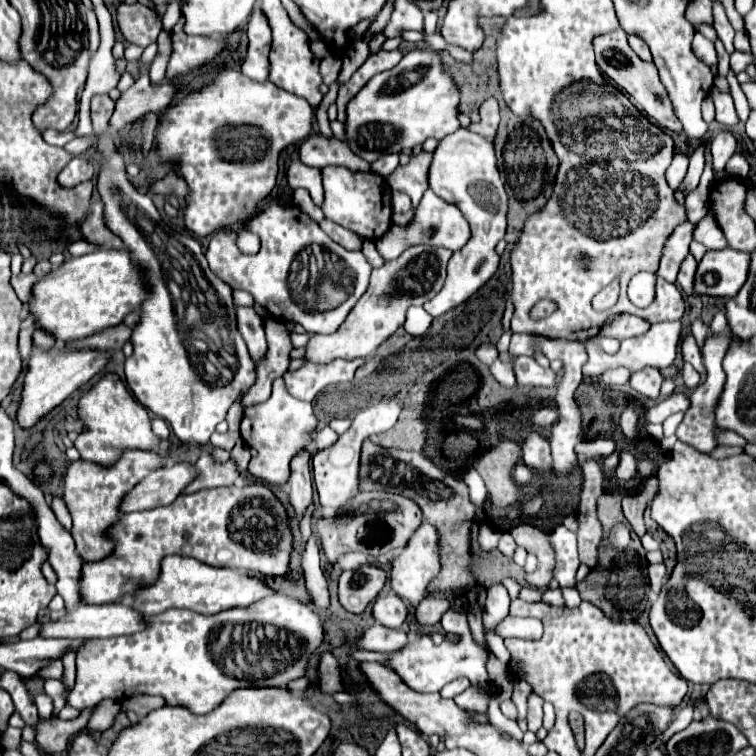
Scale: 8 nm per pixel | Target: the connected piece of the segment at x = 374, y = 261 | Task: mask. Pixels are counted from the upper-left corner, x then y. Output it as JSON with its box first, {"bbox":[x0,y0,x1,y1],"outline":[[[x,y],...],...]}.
{"bbox":[361,239,384,268],"outline":[[[365,239],[361,251],[372,265],[372,268],[378,268],[384,264],[384,259],[376,250],[376,245],[373,240]]]}

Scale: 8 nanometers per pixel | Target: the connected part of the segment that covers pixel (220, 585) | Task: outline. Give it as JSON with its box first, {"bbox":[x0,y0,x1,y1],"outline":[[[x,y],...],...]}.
{"bbox":[132,556,276,616],"outline":[[[166,556],[162,560],[158,582],[154,586],[138,590],[134,594],[132,606],[148,616],[162,614],[170,608],[188,608],[200,614],[216,614],[230,608],[248,608],[250,604],[256,604],[258,600],[272,594],[276,594],[274,588],[270,588],[262,578],[252,576],[248,572],[232,568],[214,568],[194,558]]]}

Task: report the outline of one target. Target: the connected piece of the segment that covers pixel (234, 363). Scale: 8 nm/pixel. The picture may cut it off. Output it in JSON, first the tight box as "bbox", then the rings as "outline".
{"bbox":[92,94,256,444],"outline":[[[107,94],[92,98],[92,122],[98,148],[104,152],[102,170],[98,172],[98,194],[104,204],[104,216],[110,230],[122,238],[124,246],[132,252],[132,258],[146,268],[146,280],[150,280],[152,296],[142,304],[142,320],[132,332],[134,354],[126,360],[126,384],[136,400],[156,416],[164,418],[174,434],[186,444],[208,444],[216,426],[226,420],[228,408],[238,396],[250,390],[256,382],[256,364],[252,362],[246,342],[236,326],[236,304],[232,300],[232,288],[222,282],[208,266],[200,242],[190,234],[180,234],[162,224],[162,218],[148,196],[142,196],[126,178],[124,160],[114,150],[112,134],[108,132],[108,120],[114,112],[114,100]]]}

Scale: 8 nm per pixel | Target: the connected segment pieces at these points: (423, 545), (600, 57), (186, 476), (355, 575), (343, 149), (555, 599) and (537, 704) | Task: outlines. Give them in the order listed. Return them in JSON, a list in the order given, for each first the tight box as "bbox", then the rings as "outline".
[{"bbox":[390,522,440,608],"outline":[[[424,522],[418,532],[414,532],[414,536],[408,542],[408,548],[392,562],[392,570],[390,570],[390,584],[392,590],[406,598],[414,608],[424,600],[426,596],[426,588],[432,582],[432,578],[436,578],[440,572],[440,548],[438,548],[438,530],[430,524]]]},{"bbox":[594,30,682,132],"outline":[[[616,30],[610,34],[598,36],[594,40],[594,52],[596,52],[596,62],[598,62],[600,70],[604,72],[606,80],[610,84],[614,84],[622,94],[628,94],[630,100],[646,114],[648,120],[652,120],[652,122],[668,128],[668,130],[674,130],[674,132],[682,130],[682,124],[674,116],[674,106],[668,98],[668,92],[658,78],[656,66],[652,62],[644,62],[638,58],[638,54],[628,46],[624,30]]]},{"bbox":[122,462,198,512],"outline":[[[180,462],[174,466],[158,468],[150,472],[122,502],[124,512],[140,512],[140,510],[150,510],[158,506],[166,506],[174,502],[182,490],[196,480],[198,472],[194,464],[190,462]]]},{"bbox":[338,564,388,614],"outline":[[[370,564],[358,570],[342,572],[338,584],[340,604],[352,614],[360,614],[384,588],[386,578],[388,574],[380,566],[370,566]]]},{"bbox":[300,134,370,170],"outline":[[[314,134],[300,144],[300,160],[312,168],[324,166],[348,166],[352,170],[370,170],[370,164],[356,156],[344,142],[338,138],[324,138]]]},{"bbox":[541,588,564,606],"outline":[[[560,588],[546,590],[542,594],[541,601],[554,606],[564,605],[564,599]]]},{"bbox":[527,693,544,733],"outline":[[[535,693],[528,699],[527,727],[528,730],[536,733],[543,724],[543,704],[544,700]]]}]

